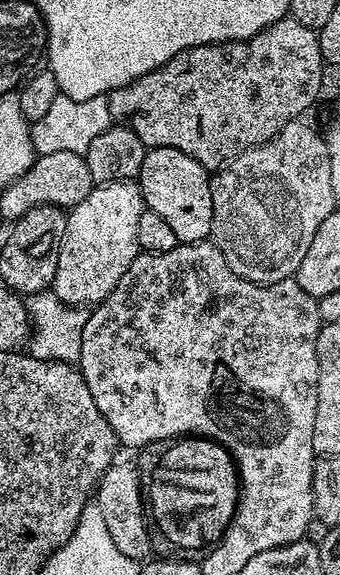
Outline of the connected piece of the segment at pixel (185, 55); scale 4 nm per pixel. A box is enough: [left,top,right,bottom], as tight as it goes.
[108,17,322,169]

